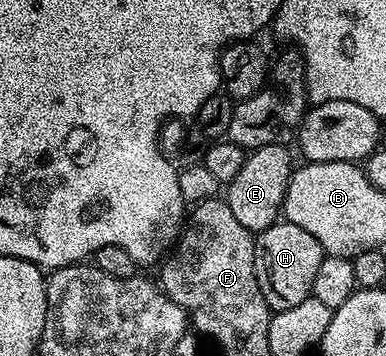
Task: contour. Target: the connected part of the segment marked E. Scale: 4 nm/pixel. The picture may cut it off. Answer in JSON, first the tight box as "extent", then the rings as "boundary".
{"extent":[224,144,292,232],"boundary":[[[279,144],[249,151],[244,160],[244,168],[240,168],[240,172],[236,172],[236,180],[225,187],[224,200],[228,208],[232,208],[236,220],[240,220],[240,224],[252,232],[267,230],[272,223],[279,221],[282,214],[284,196],[288,192],[292,173],[290,154],[286,148]]]}

